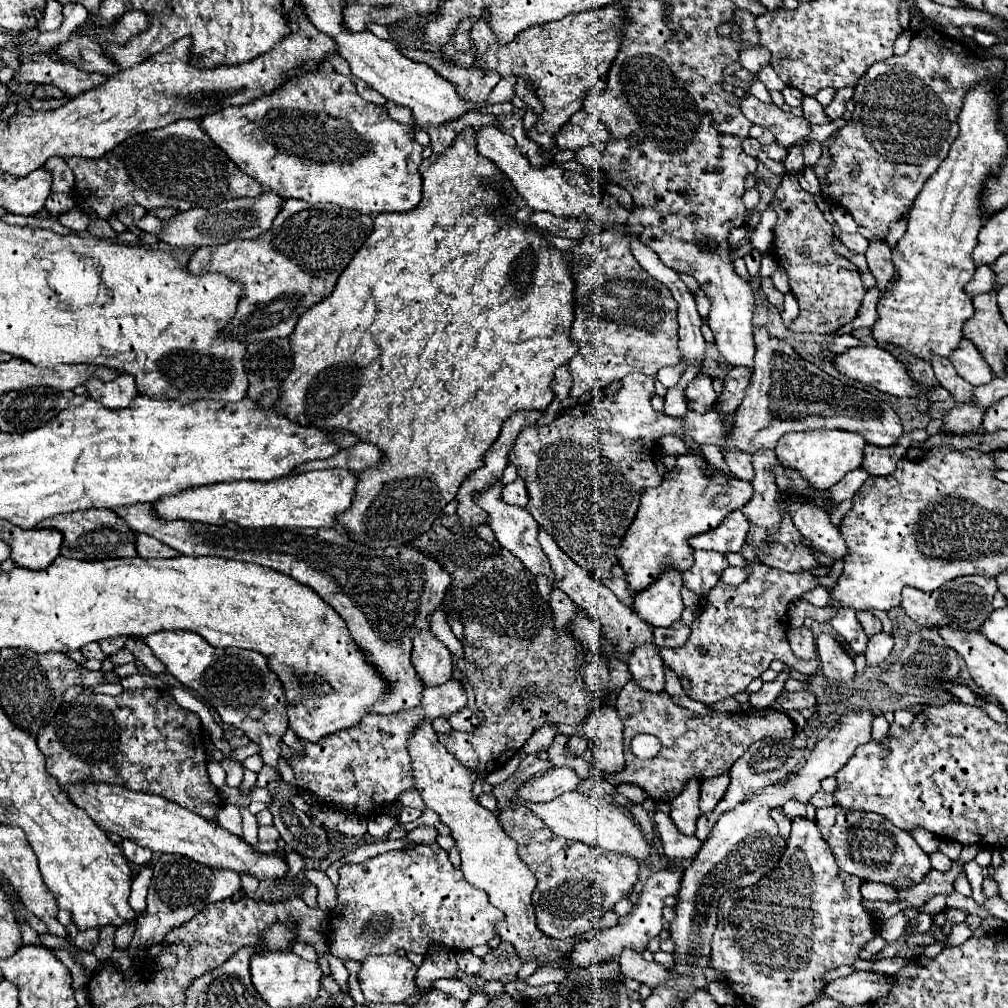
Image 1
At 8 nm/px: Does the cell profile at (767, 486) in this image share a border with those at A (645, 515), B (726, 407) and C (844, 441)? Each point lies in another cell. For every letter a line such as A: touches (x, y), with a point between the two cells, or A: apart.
A: touches (751, 496)
B: apart
C: touches (775, 455)

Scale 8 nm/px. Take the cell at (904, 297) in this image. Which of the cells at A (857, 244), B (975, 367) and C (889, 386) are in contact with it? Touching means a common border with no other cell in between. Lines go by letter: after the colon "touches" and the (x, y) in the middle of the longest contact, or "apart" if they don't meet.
A: apart
B: touches (956, 347)
C: touches (882, 347)

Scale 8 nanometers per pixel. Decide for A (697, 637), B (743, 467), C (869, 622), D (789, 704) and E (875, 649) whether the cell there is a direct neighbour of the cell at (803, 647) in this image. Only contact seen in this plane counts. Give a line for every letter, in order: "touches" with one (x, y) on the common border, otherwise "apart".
A: touches (793, 652)
B: apart
C: apart
D: apart
E: apart

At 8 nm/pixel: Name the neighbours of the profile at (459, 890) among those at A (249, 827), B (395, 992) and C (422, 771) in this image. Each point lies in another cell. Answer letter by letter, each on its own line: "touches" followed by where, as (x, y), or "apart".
A: apart
B: touches (378, 954)
C: touches (487, 897)

